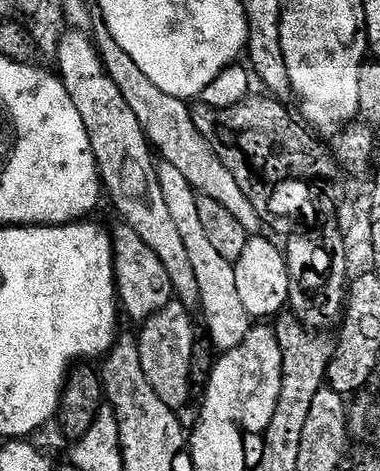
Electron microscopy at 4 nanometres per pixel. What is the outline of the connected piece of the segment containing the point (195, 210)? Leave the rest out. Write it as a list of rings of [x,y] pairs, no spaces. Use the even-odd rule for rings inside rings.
[[[159,160],[156,168],[164,169],[164,173],[158,173],[160,191],[168,206],[168,215],[172,215],[172,223],[176,225],[176,231],[180,231],[180,239],[184,239],[192,271],[196,271],[196,284],[200,287],[200,314],[206,320],[206,329],[218,351],[236,349],[244,343],[252,328],[251,315],[244,307],[240,291],[236,287],[236,268],[208,240],[204,223],[200,219],[199,194],[194,192],[188,179],[184,179],[184,175],[180,175],[180,171],[176,171],[176,167],[172,167],[172,163],[167,161]]]

